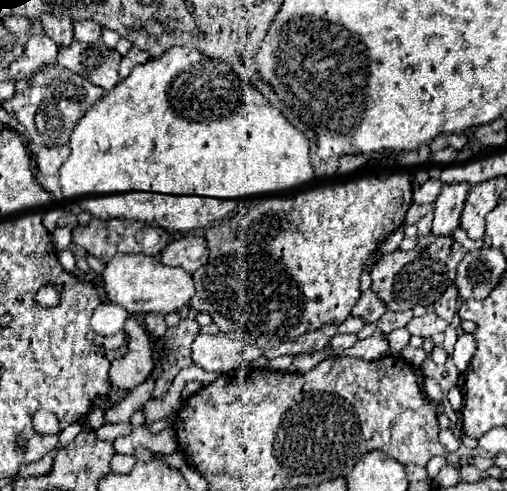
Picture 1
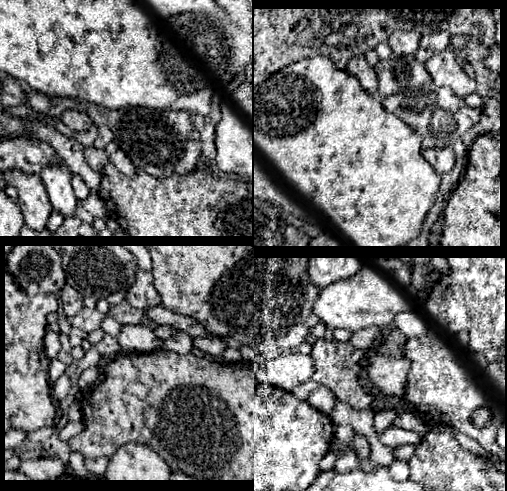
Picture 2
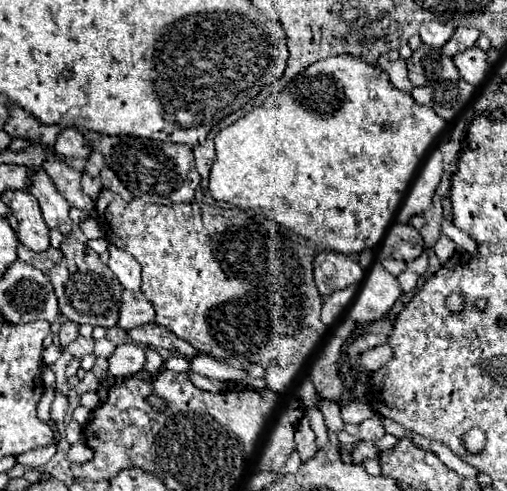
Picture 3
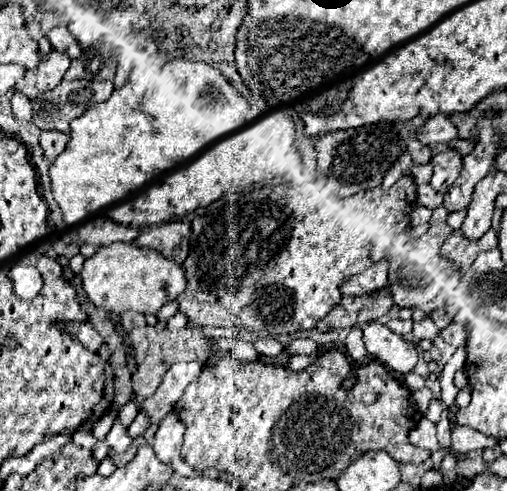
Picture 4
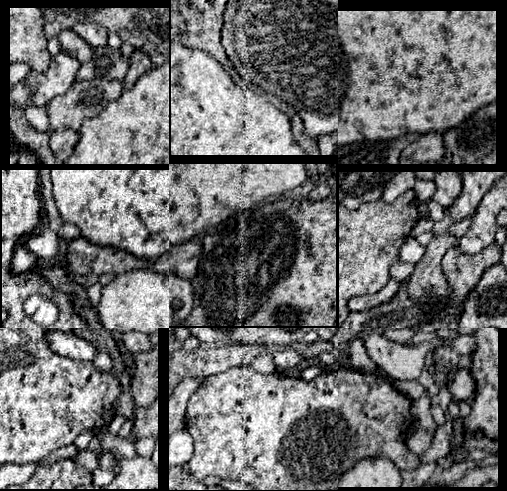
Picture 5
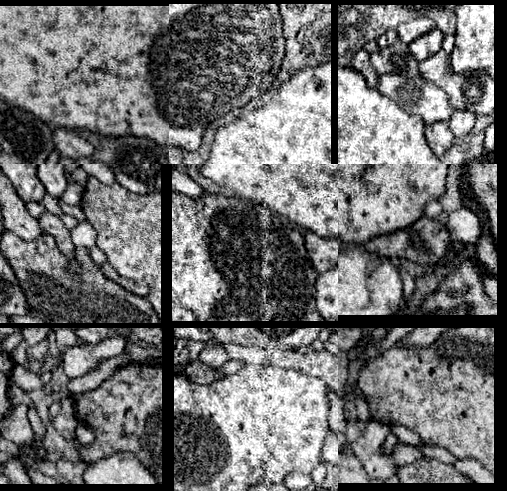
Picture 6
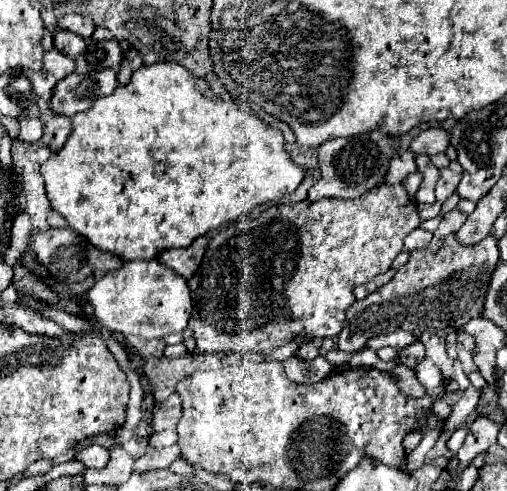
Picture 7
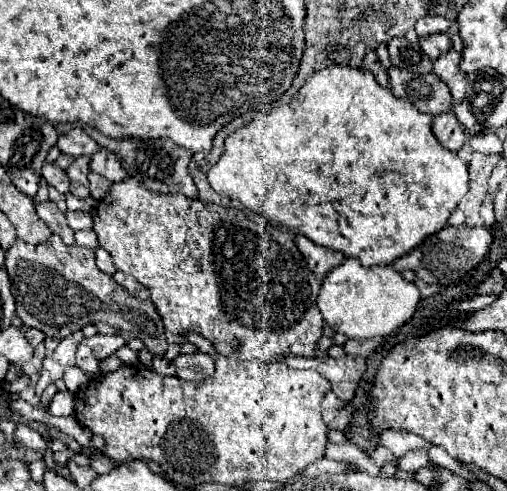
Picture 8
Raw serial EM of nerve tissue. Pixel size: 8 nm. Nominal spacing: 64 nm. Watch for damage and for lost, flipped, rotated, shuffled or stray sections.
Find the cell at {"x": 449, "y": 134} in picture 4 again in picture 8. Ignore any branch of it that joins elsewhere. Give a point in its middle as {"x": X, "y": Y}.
{"x": 76, "y": 143}

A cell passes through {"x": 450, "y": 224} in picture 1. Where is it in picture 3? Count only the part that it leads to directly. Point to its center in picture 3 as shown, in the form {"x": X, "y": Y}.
{"x": 55, "y": 210}

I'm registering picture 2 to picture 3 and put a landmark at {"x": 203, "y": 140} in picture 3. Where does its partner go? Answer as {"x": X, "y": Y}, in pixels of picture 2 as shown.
{"x": 208, "y": 108}

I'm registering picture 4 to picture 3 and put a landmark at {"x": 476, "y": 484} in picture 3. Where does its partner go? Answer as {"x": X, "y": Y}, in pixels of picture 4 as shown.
{"x": 9, "y": 479}

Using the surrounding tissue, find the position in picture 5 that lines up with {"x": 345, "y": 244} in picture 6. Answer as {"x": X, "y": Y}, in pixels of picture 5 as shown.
{"x": 152, "y": 263}

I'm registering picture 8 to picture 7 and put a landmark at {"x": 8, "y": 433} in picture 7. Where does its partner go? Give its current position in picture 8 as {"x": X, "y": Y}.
{"x": 498, "y": 433}

